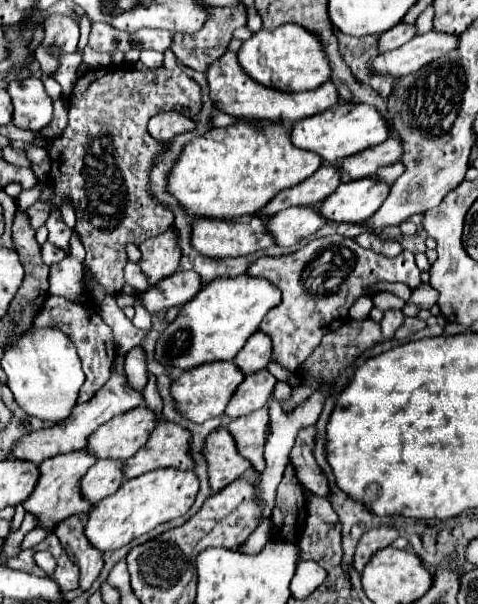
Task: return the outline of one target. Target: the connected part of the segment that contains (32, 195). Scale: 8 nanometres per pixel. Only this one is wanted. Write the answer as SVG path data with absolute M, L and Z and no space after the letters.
M39 180L38 184L32 188L32 190L22 190L16 199L19 210L26 211L30 206L39 200L40 188L43 183L43 180Z

